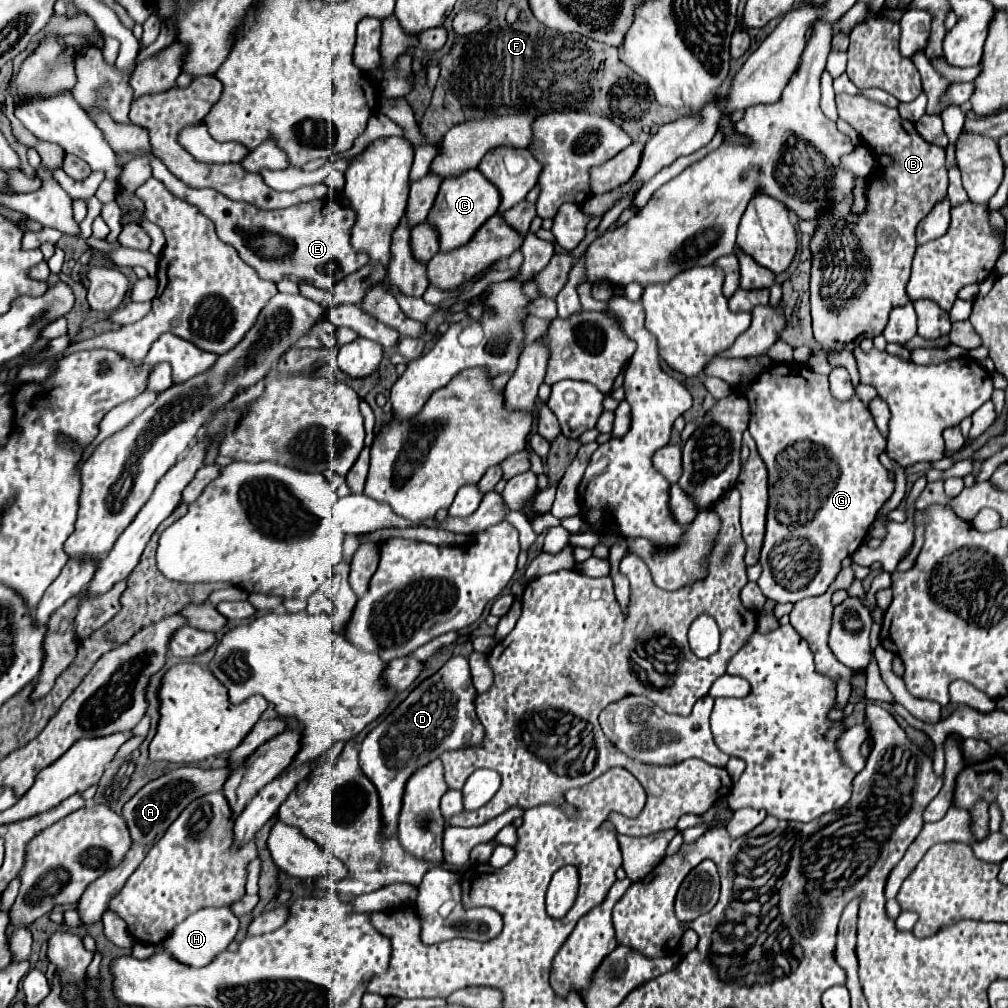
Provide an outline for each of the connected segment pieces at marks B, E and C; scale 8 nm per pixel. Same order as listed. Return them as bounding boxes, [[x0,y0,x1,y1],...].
[[811,95,947,353],[151,159,369,289],[427,171,499,253]]

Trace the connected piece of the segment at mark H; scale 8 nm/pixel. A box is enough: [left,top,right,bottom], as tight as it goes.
[165,907,239,967]

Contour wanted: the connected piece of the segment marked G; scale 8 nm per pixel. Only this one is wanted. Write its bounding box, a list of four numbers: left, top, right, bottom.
[741,363,893,603]

